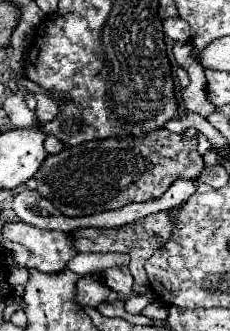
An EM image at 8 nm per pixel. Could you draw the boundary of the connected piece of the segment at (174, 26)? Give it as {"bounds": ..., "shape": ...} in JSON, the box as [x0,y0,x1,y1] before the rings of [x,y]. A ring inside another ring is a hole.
{"bounds":[162,18,190,42],"shape":[[[166,18],[162,22],[162,28],[166,32],[166,36],[170,36],[172,40],[180,40],[186,42],[190,38],[190,26],[186,20],[182,18]]]}

